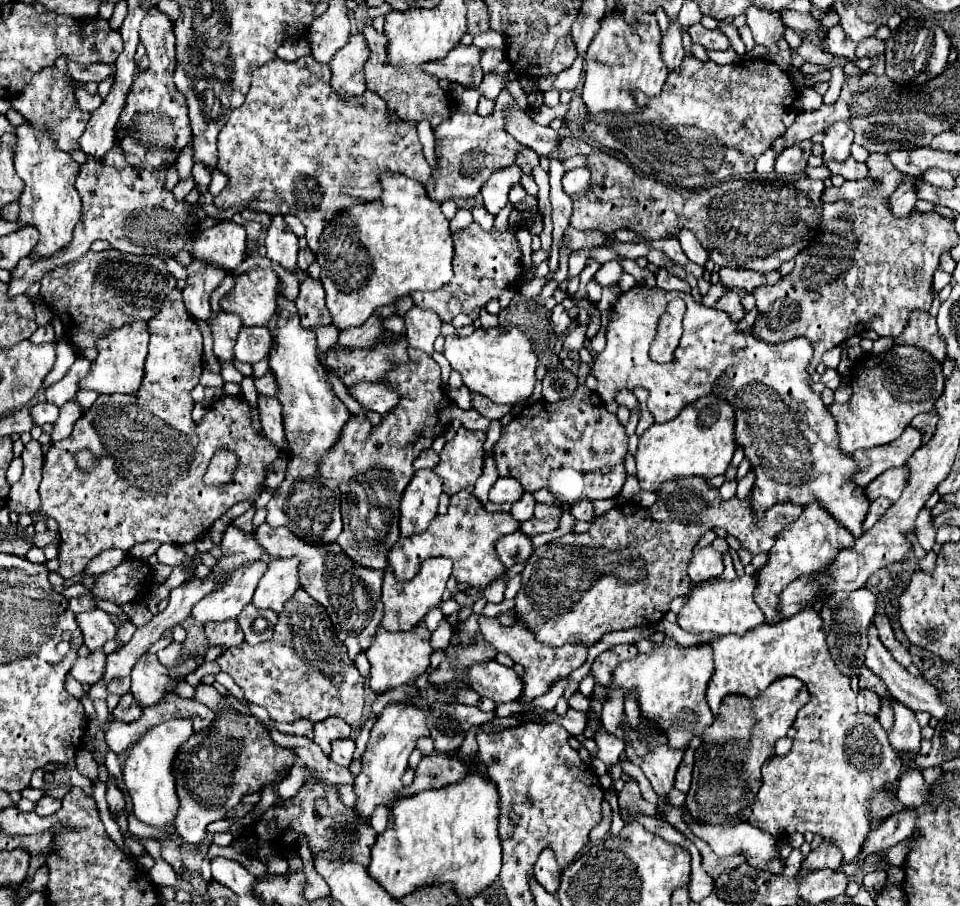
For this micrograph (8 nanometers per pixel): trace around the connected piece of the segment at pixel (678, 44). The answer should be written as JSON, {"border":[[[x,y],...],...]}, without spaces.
{"border":[[[670,20],[668,30],[662,34],[660,40],[660,48],[662,48],[662,58],[666,62],[666,66],[670,70],[676,70],[676,66],[682,62],[684,58],[684,46],[682,46],[682,30],[680,24],[676,20]]]}

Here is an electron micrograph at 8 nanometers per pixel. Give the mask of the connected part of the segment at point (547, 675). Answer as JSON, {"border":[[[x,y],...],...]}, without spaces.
{"border":[[[480,616],[480,632],[484,634],[484,638],[488,642],[492,642],[492,646],[498,650],[498,652],[504,652],[508,654],[516,664],[522,664],[526,670],[528,670],[528,676],[524,676],[524,692],[520,696],[520,702],[530,702],[534,700],[536,696],[542,696],[550,690],[550,684],[556,682],[558,678],[568,678],[570,672],[574,672],[576,668],[580,668],[586,658],[588,658],[588,646],[580,644],[564,644],[564,646],[548,646],[548,644],[542,644],[534,638],[534,632],[528,630],[524,624],[514,624],[510,628],[504,628],[500,626],[498,618],[486,618],[486,616]]]}

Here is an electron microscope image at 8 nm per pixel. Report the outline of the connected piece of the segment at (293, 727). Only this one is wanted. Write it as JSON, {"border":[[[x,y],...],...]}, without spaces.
{"border":[[[298,719],[292,723],[273,722],[272,726],[281,733],[299,736],[305,736],[313,729],[313,723],[304,719]]]}

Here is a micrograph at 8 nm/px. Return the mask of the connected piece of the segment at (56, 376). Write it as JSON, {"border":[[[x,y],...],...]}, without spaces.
{"border":[[[60,340],[58,342],[58,358],[56,358],[54,368],[52,368],[52,374],[48,374],[48,378],[44,382],[44,388],[50,386],[50,384],[54,384],[56,380],[60,380],[70,370],[70,366],[74,364],[74,360],[76,360],[76,354],[74,354],[72,346],[66,340]]]}

